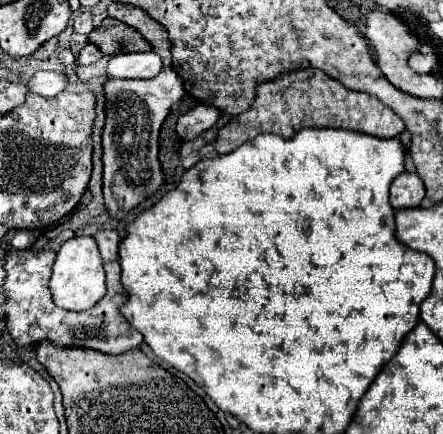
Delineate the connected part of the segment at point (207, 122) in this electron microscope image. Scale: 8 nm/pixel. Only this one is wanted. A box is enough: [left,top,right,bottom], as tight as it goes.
[176,105,220,141]

